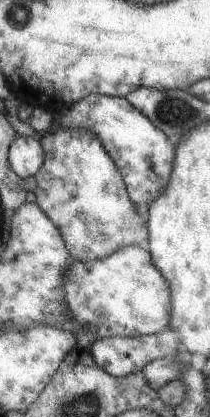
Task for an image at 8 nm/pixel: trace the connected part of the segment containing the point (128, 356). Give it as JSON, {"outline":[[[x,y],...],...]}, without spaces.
{"outline":[[[167,327],[154,335],[143,335],[142,337],[122,338],[105,335],[94,341],[89,352],[97,366],[100,366],[107,374],[114,377],[122,377],[132,372],[138,372],[138,370],[142,371],[146,364],[156,358],[173,356],[179,351],[178,346],[180,346],[178,334]]]}

